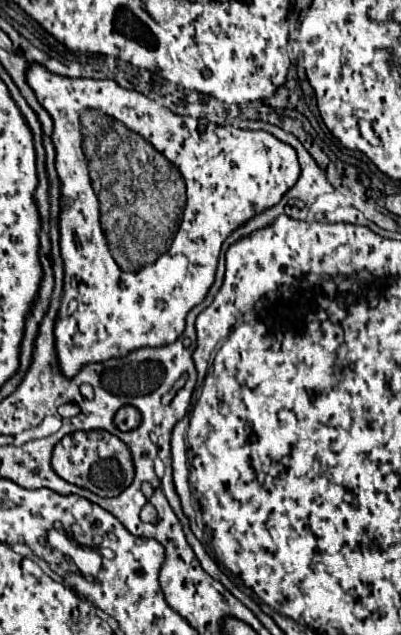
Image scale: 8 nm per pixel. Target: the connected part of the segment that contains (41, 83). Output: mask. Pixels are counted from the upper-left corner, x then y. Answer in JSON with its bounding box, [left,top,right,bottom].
[26,64,300,378]

